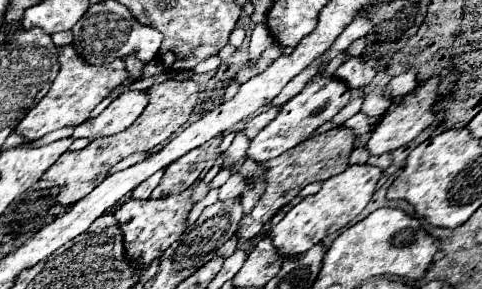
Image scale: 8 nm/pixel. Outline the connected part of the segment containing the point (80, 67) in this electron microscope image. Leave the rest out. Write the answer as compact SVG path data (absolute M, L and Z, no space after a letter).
M69 45L69 47L59 47L59 59L61 59L61 71L57 75L57 79L53 81L49 93L45 95L45 99L33 107L27 117L17 125L17 131L27 139L27 141L35 141L45 137L51 131L57 131L61 127L67 125L81 125L89 119L91 111L107 97L107 93L115 87L119 87L129 75L127 75L127 67L125 61L117 59L113 61L109 67L95 67L95 65L87 65L77 51Z

